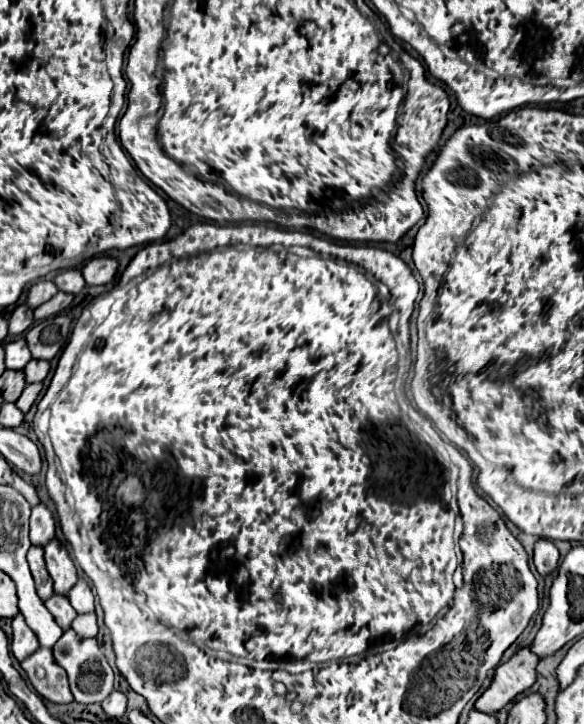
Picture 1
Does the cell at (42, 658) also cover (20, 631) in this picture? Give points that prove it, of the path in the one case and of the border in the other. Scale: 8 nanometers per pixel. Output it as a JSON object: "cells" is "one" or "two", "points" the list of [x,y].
{"cells":"two","points":[[21,662],[23,661],[23,659],[29,658],[29,655],[32,655],[40,646]]}

